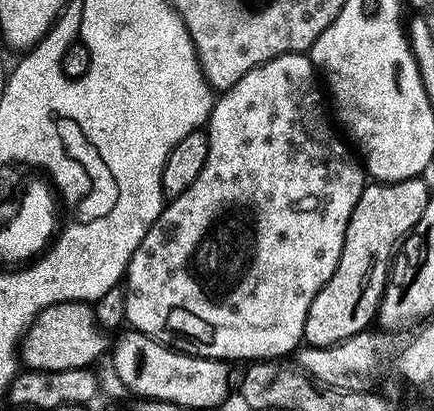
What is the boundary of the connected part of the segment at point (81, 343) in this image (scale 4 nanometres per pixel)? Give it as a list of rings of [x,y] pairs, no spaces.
[[[61,301],[55,305],[50,305],[47,309],[42,310],[41,313],[35,317],[34,322],[26,329],[25,334],[20,342],[20,361],[26,369],[39,369],[40,371],[68,371],[69,369],[84,369],[93,366],[94,360],[101,355],[102,352],[107,352],[108,341],[106,345],[106,339],[108,339],[107,334],[103,332],[100,326],[98,326],[98,321],[94,317],[94,310],[91,308],[87,302],[84,301]]]

